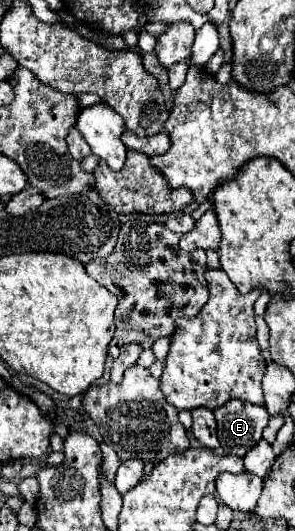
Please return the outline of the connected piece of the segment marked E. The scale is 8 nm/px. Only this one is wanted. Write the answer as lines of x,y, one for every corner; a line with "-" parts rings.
229,400
213,414
217,420
217,436
221,448
225,454
235,456
245,456
257,444
257,440
261,440
261,432
269,422
265,406
239,400

